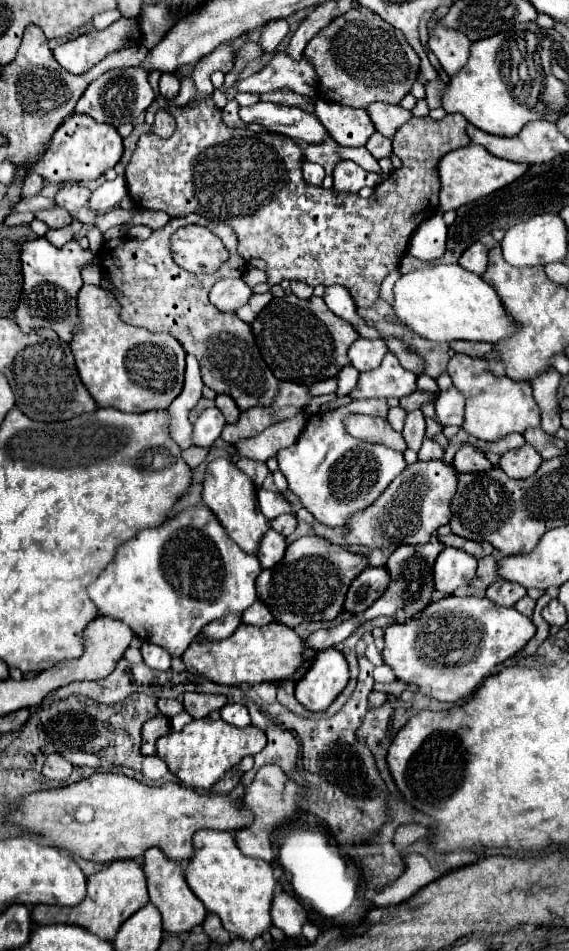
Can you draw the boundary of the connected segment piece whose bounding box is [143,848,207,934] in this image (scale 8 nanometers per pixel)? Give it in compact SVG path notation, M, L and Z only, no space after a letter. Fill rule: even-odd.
M149 848L143 854L143 870L147 872L145 876L147 876L149 900L161 912L165 932L171 932L171 934L189 932L193 926L199 926L205 920L207 910L205 910L203 902L189 890L189 886L183 878L183 866L181 864L167 860L159 848Z

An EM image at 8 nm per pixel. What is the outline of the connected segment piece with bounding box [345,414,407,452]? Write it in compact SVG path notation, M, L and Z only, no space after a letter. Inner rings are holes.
M351 414L347 416L347 426L345 430L361 440L371 440L371 442L381 442L397 452L405 452L407 444L399 432L391 428L389 422L373 416L363 416L363 414Z

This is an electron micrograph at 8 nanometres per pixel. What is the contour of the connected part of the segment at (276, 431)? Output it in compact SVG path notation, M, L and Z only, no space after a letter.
M299 414L297 418L293 416L287 422L273 424L269 430L261 432L255 438L239 440L235 444L235 460L249 458L249 460L265 462L267 458L275 456L281 448L287 448L287 446L295 444L303 426L305 426L305 414Z

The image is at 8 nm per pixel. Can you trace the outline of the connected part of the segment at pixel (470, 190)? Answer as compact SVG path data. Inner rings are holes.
M469 144L465 148L453 150L453 152L445 154L445 158L439 164L439 178L441 178L439 210L441 212L455 210L467 202L489 196L491 192L517 180L521 174L525 174L527 168L529 168L529 164L517 164L517 162L497 158L497 156L489 154L483 146L477 146L477 144Z

